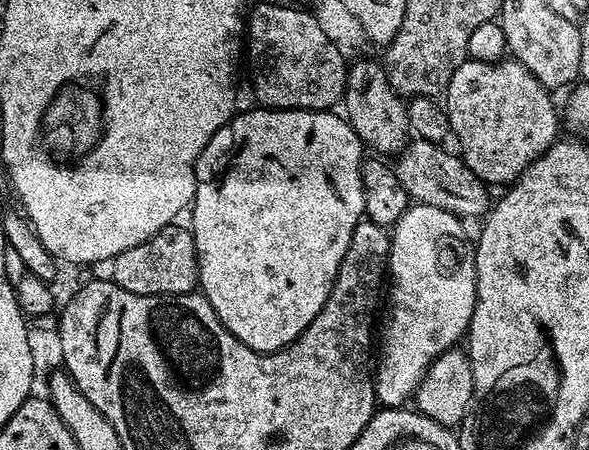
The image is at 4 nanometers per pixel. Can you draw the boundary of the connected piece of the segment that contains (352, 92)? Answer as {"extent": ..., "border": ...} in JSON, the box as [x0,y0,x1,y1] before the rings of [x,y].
{"extent":[345,60,412,154],"border":[[[358,60],[349,65],[346,74],[345,119],[350,121],[352,130],[367,149],[375,148],[375,153],[397,154],[406,147],[412,133],[407,112],[407,101],[398,95],[386,77],[386,69],[374,60]]]}

